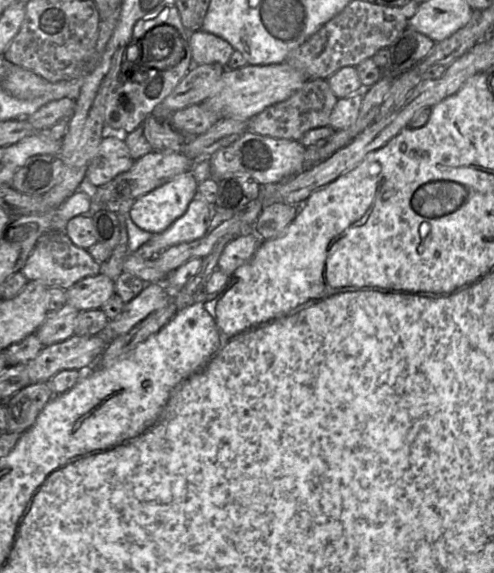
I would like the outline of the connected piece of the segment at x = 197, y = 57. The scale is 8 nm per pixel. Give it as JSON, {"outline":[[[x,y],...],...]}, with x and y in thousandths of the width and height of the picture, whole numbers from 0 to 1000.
{"outline":[[[401,52],[385,59],[391,113],[445,112],[460,115],[476,86],[451,66]]]}

